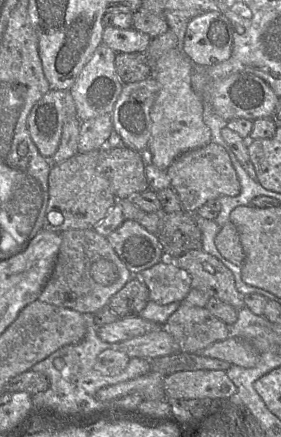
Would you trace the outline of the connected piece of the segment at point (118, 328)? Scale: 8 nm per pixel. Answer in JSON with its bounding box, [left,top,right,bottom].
[98,315,163,344]

